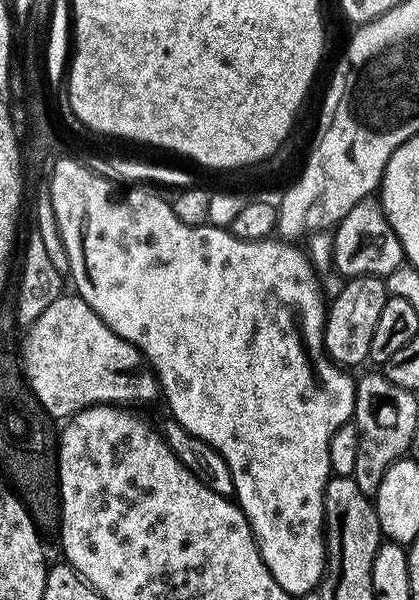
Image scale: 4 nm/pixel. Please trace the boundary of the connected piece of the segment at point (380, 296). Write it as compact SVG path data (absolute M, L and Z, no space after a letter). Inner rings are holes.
M359 277L346 282L341 295L332 300L327 316L326 349L336 365L354 369L370 360L373 334L377 331L378 320L385 311L389 297L386 282L382 278Z

